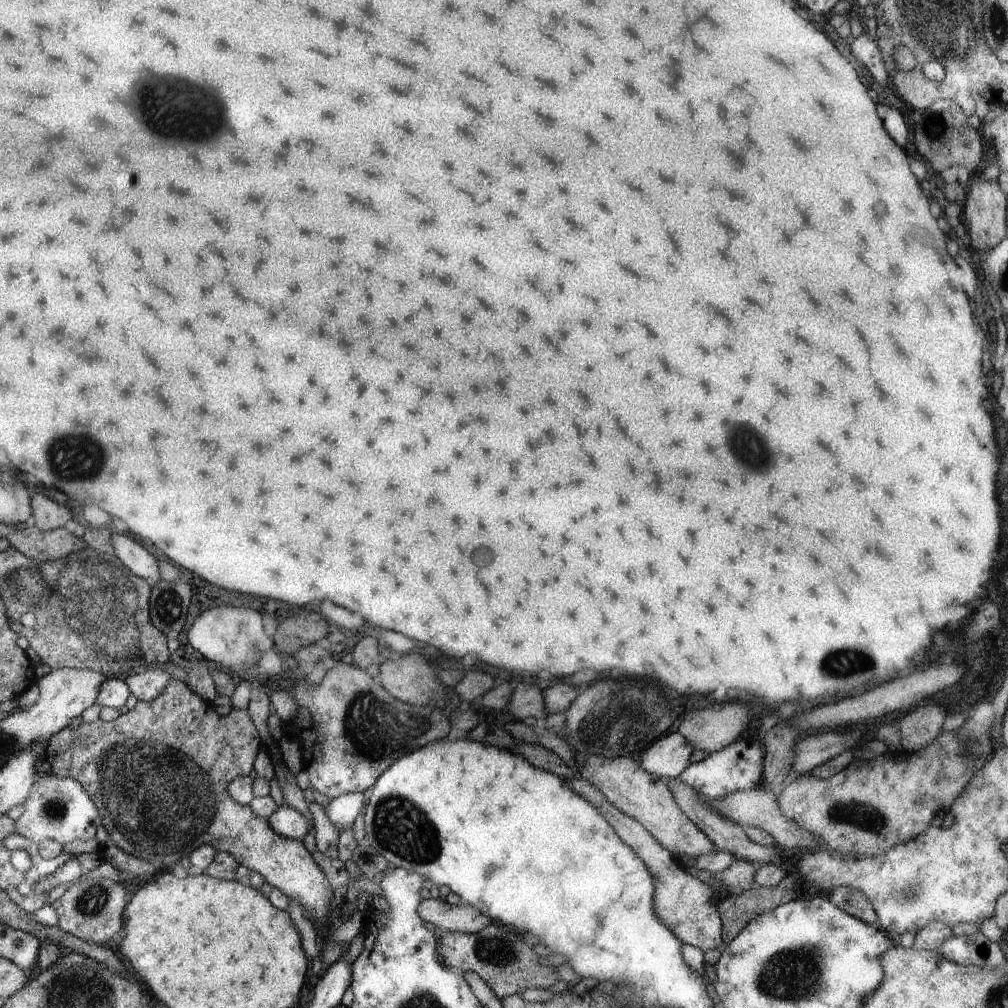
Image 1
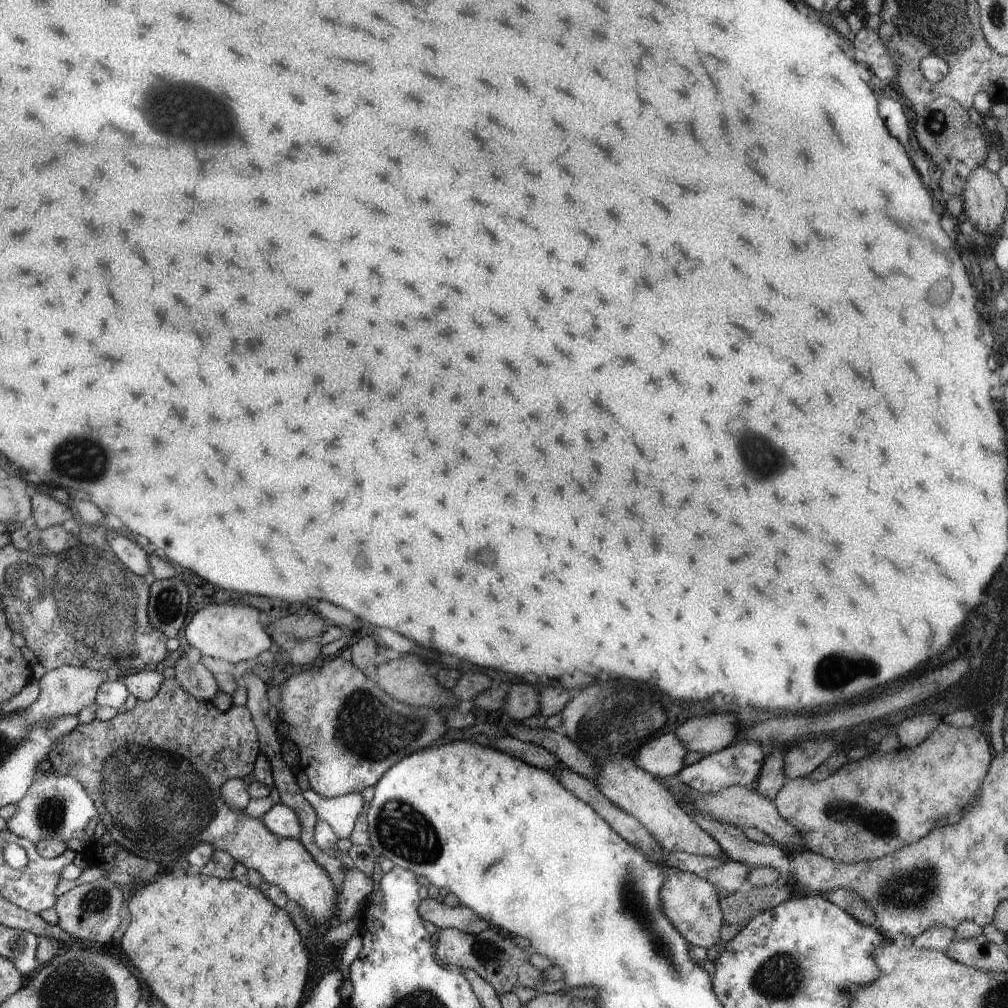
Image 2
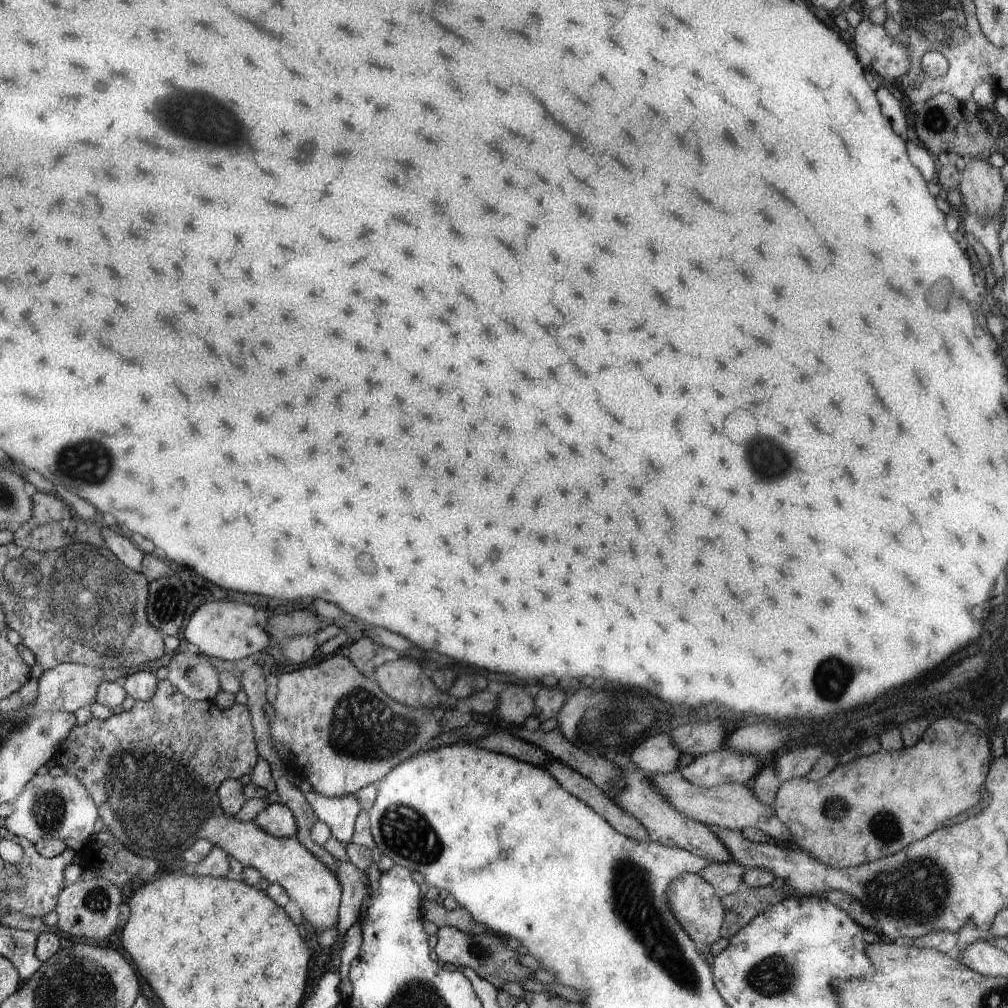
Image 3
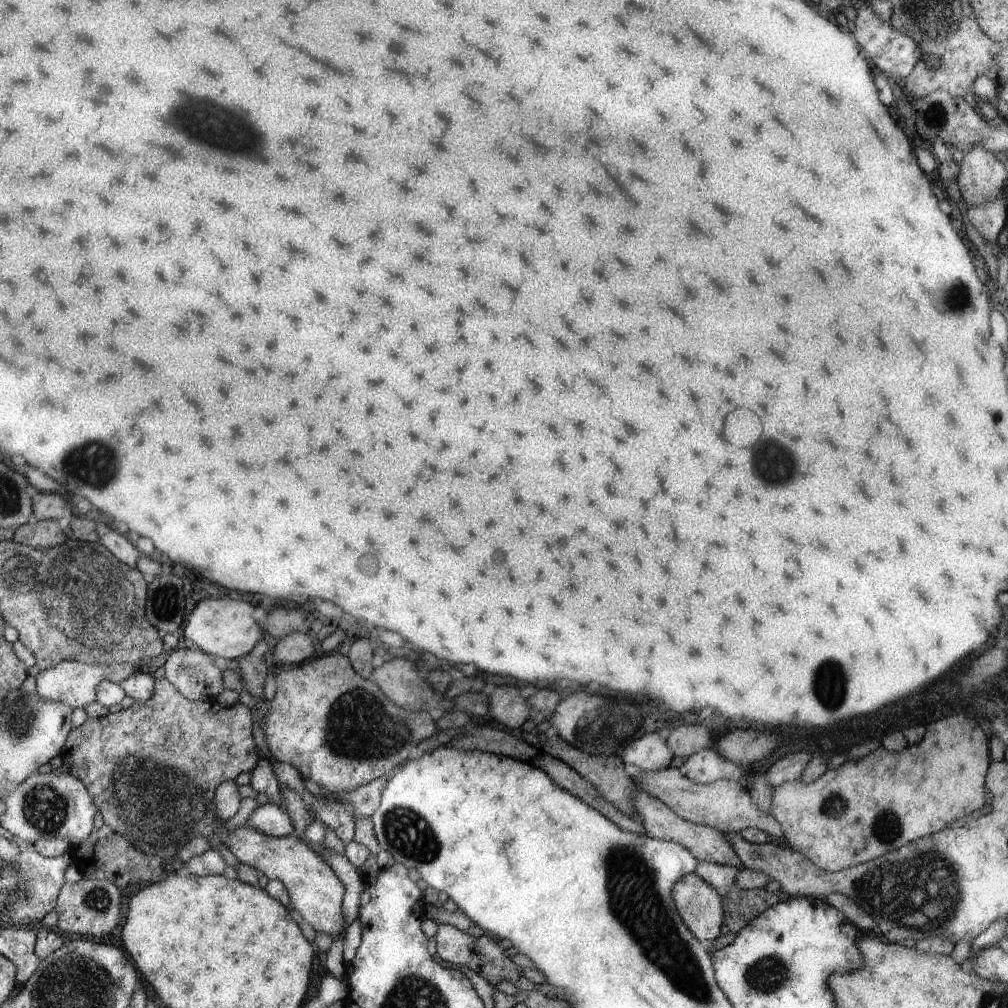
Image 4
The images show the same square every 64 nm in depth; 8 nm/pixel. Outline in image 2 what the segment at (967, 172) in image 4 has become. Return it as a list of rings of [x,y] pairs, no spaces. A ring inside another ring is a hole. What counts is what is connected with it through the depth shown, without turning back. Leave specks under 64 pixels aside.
[[[979,166],[973,168],[963,182],[963,192],[959,196],[963,202],[961,218],[983,234],[997,236],[1007,206],[1007,190],[999,184],[997,174]]]

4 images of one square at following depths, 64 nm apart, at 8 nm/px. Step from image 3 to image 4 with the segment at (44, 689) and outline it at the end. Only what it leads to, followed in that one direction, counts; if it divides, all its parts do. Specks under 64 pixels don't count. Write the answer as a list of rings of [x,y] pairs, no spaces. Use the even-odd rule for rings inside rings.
[[[61,662],[55,668],[49,670],[41,670],[35,676],[35,686],[37,686],[37,694],[47,700],[47,702],[61,702],[65,706],[71,708],[83,708],[85,704],[91,704],[97,700],[97,686],[101,682],[113,682],[119,684],[123,680],[127,680],[129,676],[135,674],[135,668],[139,670],[139,666],[135,666],[133,662],[125,662],[125,664],[83,664],[83,662]]]

